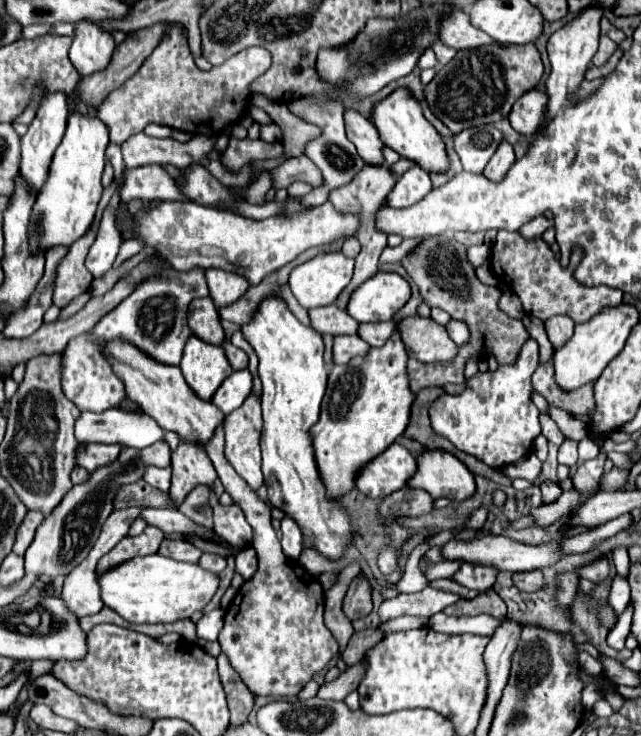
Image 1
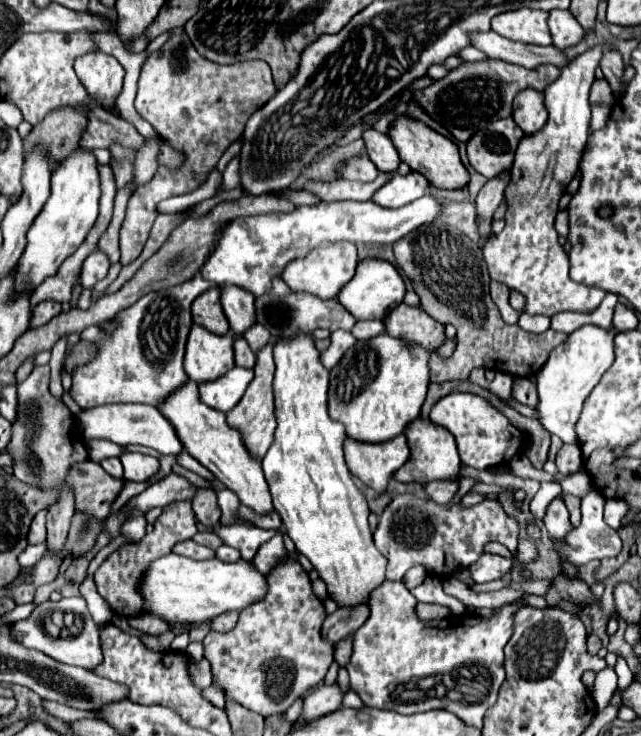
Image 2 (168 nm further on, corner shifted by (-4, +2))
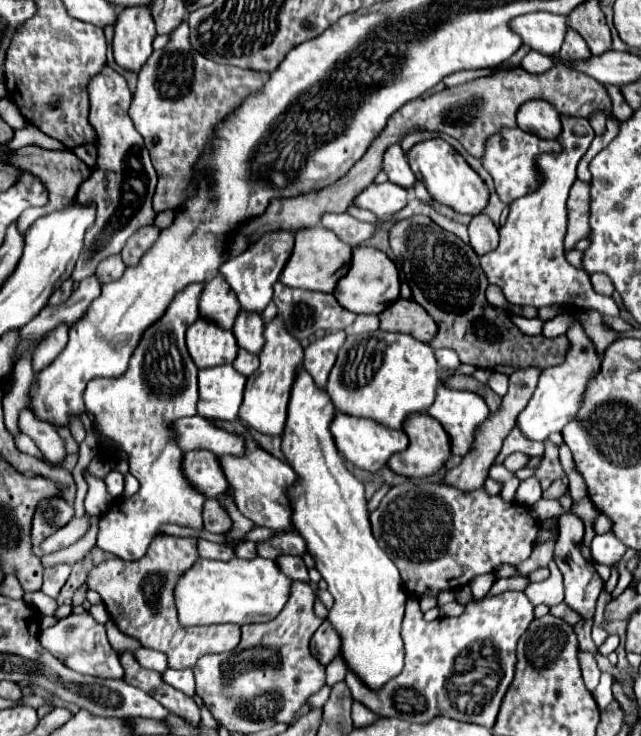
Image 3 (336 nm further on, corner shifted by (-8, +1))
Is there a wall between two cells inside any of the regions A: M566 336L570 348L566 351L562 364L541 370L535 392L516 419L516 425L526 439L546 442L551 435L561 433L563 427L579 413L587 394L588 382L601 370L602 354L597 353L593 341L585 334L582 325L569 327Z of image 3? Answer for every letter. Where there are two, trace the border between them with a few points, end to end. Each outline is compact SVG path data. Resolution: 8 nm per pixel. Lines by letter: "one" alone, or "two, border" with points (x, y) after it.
A: one

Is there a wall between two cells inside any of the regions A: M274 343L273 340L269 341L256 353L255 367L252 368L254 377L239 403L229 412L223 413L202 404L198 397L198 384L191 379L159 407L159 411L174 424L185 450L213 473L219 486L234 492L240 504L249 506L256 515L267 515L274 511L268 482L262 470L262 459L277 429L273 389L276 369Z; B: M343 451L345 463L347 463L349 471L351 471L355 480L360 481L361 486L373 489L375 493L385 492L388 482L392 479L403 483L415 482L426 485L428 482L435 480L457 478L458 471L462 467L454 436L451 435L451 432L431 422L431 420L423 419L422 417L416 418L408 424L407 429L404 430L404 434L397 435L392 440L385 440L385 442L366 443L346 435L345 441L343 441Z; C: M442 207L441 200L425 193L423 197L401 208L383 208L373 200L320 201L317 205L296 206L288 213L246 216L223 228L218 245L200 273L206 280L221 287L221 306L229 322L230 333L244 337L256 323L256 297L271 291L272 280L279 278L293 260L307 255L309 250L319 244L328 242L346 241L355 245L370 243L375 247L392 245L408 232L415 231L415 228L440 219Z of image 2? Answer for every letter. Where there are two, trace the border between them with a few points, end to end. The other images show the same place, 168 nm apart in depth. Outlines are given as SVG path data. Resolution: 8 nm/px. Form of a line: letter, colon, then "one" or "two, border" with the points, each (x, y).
A: two, border (226, 413), (225, 419), (241, 432), (247, 449), (261, 461)
B: two, border (404, 434), (409, 454), (402, 466), (392, 475), (393, 478)
C: two, border (221, 287), (226, 284), (233, 284), (248, 291), (255, 297)

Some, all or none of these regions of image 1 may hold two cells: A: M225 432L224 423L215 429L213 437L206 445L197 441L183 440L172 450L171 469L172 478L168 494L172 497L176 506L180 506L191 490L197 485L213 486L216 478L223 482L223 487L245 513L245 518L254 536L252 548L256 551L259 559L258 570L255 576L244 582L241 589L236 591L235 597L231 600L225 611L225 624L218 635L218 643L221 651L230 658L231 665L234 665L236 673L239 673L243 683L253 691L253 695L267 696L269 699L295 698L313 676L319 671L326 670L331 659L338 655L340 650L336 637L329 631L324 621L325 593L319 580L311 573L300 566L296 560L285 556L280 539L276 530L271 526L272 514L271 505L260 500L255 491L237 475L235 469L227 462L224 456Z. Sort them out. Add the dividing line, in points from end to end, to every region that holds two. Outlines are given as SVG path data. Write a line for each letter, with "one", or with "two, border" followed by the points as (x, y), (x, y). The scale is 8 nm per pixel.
A: two, border (205, 445), (206, 454), (218, 476)

